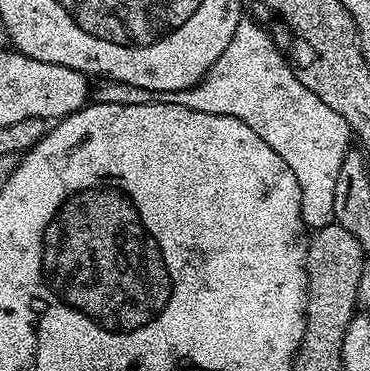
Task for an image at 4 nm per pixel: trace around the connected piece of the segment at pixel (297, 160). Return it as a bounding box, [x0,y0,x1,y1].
[96,18,352,230]

